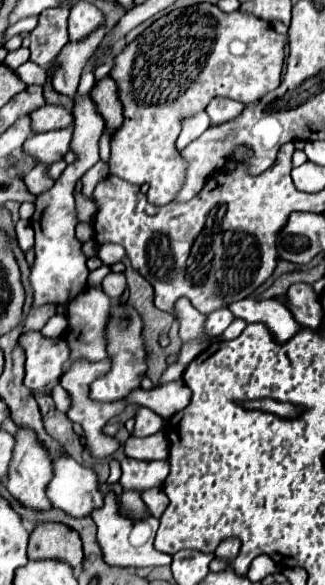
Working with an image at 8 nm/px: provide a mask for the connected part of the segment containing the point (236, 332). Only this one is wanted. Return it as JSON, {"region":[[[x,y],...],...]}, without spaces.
{"region":[[[234,319],[231,325],[224,331],[222,340],[229,341],[238,337],[247,326],[247,323],[242,319]]]}

